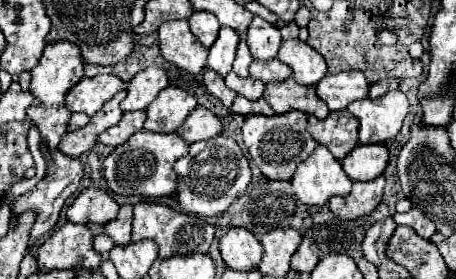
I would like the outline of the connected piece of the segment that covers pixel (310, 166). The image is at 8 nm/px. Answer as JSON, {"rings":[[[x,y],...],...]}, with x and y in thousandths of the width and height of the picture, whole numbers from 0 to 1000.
{"rings":[[[700,520],[678,570],[651,599],[638,663],[660,728],[704,742],[730,699],[765,699],[774,656],[717,527]]]}

